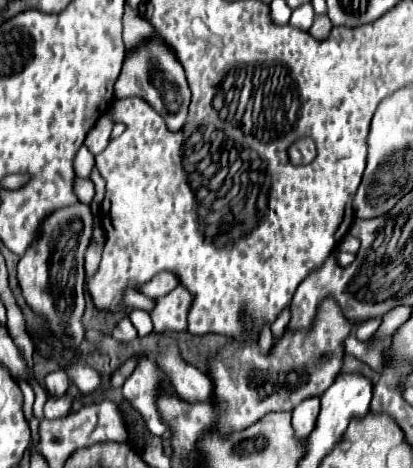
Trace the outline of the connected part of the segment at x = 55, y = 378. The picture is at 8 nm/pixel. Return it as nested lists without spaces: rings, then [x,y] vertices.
[[[53,371],[53,373],[45,375],[45,389],[51,397],[61,397],[69,389],[69,379],[61,371]]]

